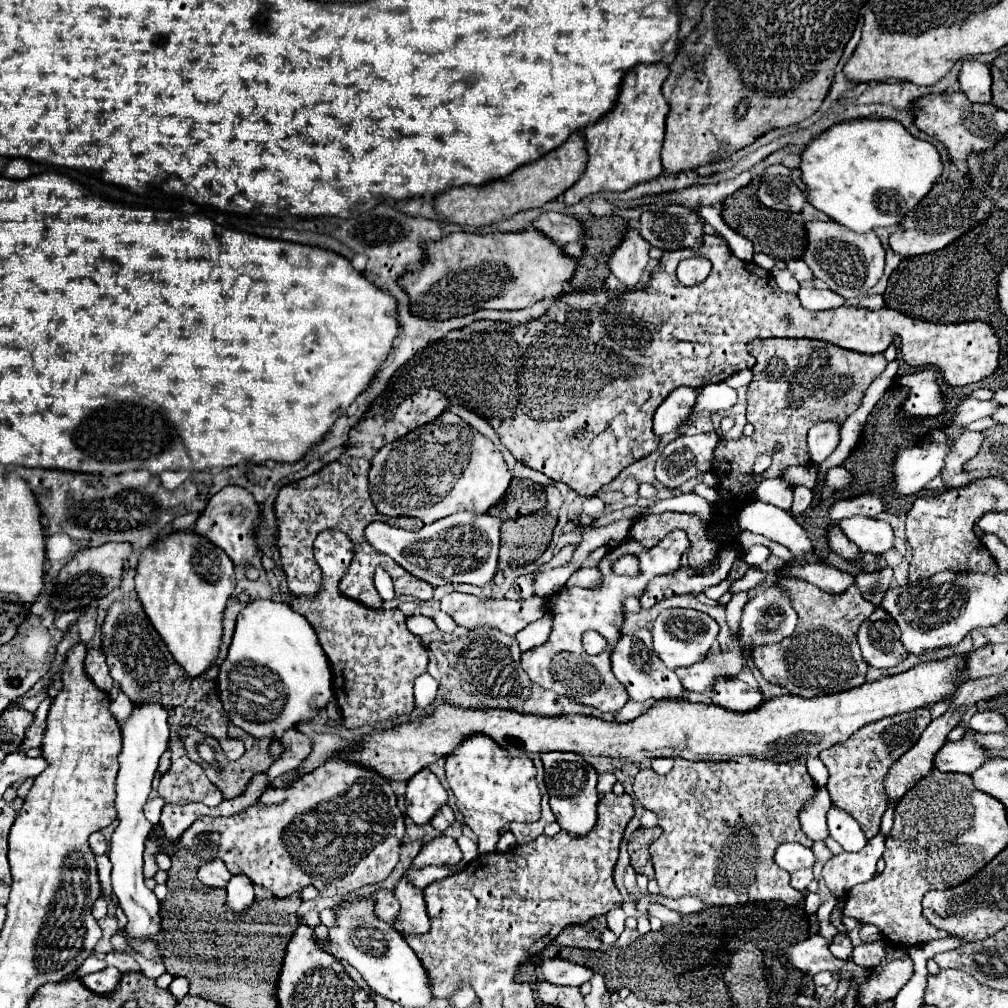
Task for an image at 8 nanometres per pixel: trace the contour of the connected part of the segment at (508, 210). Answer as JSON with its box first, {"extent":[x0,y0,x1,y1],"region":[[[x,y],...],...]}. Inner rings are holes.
{"extent":[435,132,587,226],"region":[[[573,132],[565,144],[547,152],[543,158],[523,164],[509,176],[501,180],[487,182],[485,186],[461,186],[451,188],[435,198],[435,210],[449,222],[465,224],[465,226],[489,226],[501,218],[509,218],[521,210],[541,208],[545,202],[557,200],[571,184],[579,180],[579,176],[587,168],[587,148],[581,132]]]}

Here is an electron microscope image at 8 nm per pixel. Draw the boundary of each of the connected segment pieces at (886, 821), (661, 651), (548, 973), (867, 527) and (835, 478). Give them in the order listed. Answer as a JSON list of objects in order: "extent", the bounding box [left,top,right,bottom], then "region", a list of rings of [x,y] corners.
[{"extent":[879,804,896,837],"region":[[[890,804],[886,812],[882,816],[879,833],[881,833],[885,837],[888,836],[892,828],[895,808],[896,808],[896,805]]]},{"extent":[653,608,719,670],"region":[[[689,608],[663,610],[653,624],[653,650],[663,660],[663,664],[671,670],[681,666],[691,666],[707,656],[711,644],[717,638],[717,632],[719,632],[719,624],[703,612],[689,610]]]},{"extent":[535,954,591,986],"region":[[[539,954],[535,956],[539,966],[543,966],[543,978],[549,984],[555,986],[581,986],[585,982],[591,980],[591,970],[575,964],[571,960],[563,960],[563,958],[541,958]]]},{"extent":[841,516,893,556],"region":[[[853,516],[841,522],[841,530],[861,552],[871,552],[879,556],[893,548],[893,530],[883,520]]]},{"extent":[827,468,851,490],"region":[[[831,468],[827,472],[827,486],[831,490],[843,490],[843,488],[847,488],[849,480],[851,480],[851,474],[845,468]]]}]

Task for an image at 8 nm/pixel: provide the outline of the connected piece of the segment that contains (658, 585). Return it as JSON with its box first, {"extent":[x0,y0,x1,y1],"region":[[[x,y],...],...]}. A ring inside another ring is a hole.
{"extent":[639,548,739,608],"region":[[[731,548],[723,552],[719,560],[707,572],[695,572],[695,568],[679,568],[665,576],[655,576],[651,584],[647,584],[643,596],[639,596],[641,608],[651,608],[657,602],[675,596],[675,594],[691,594],[691,592],[703,592],[709,586],[715,586],[723,580],[727,580],[729,570],[733,562],[739,558],[739,554]]]}

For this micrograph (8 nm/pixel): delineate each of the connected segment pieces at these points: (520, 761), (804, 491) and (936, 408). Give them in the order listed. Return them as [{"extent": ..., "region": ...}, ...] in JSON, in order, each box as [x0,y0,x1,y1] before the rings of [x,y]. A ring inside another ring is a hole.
[{"extent":[445,732,541,852],"region":[[[481,732],[467,736],[445,762],[445,776],[455,794],[455,804],[465,824],[479,838],[479,852],[495,852],[495,844],[505,824],[537,822],[541,818],[541,792],[535,780],[535,766],[529,756],[513,756],[491,736]]]},{"extent":[791,486,813,514],"region":[[[795,486],[795,498],[793,498],[793,508],[791,508],[791,514],[803,514],[809,506],[811,506],[811,500],[813,500],[813,490],[809,488],[803,488],[803,486]]]},{"extent":[901,368,947,416],"region":[[[925,368],[917,370],[915,374],[903,376],[901,384],[909,386],[911,394],[903,402],[903,414],[905,416],[939,416],[947,414],[945,410],[945,398],[939,392],[937,386],[939,374],[935,368]]]}]

